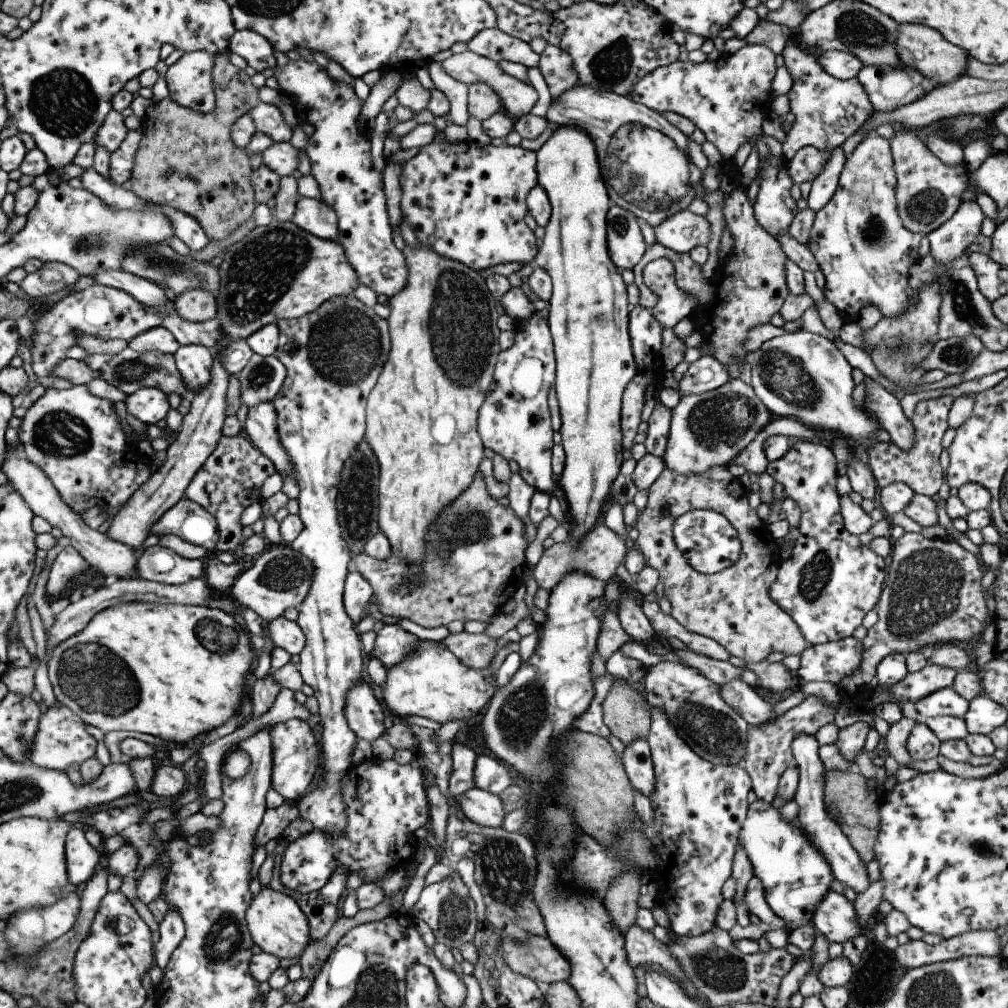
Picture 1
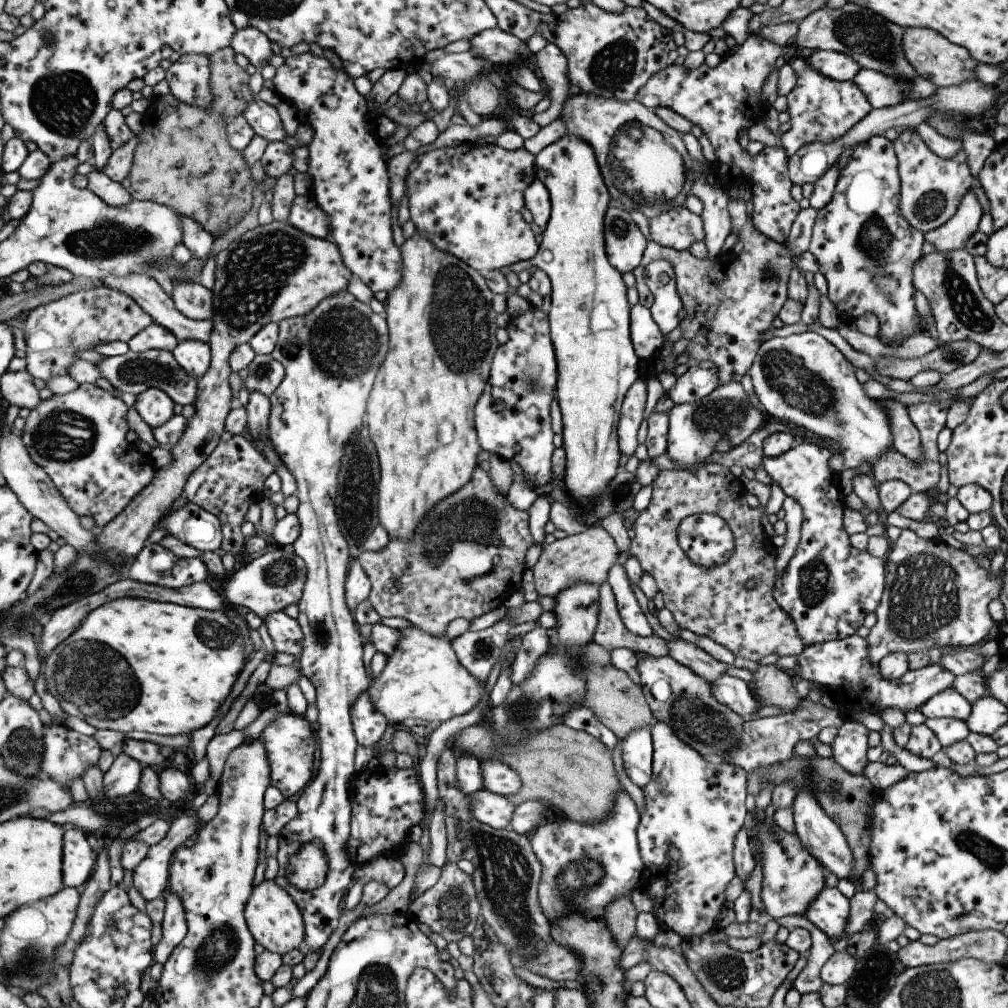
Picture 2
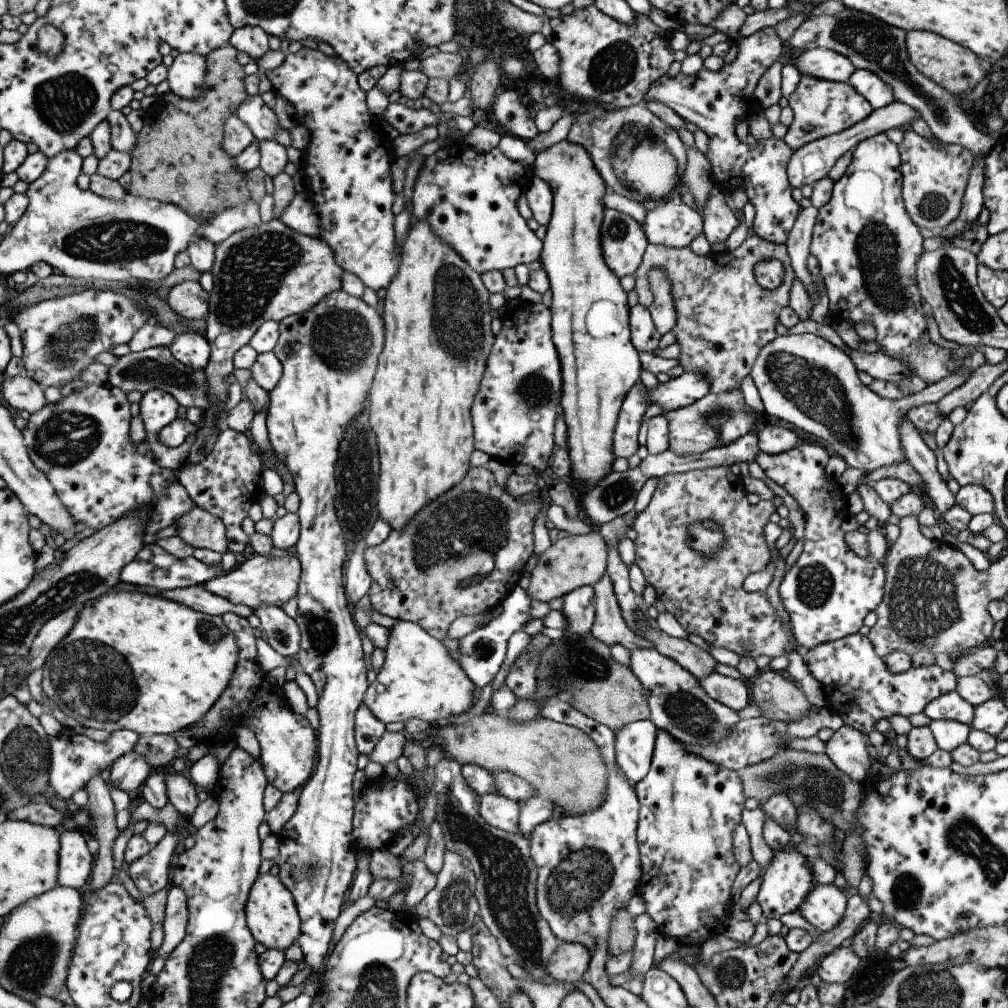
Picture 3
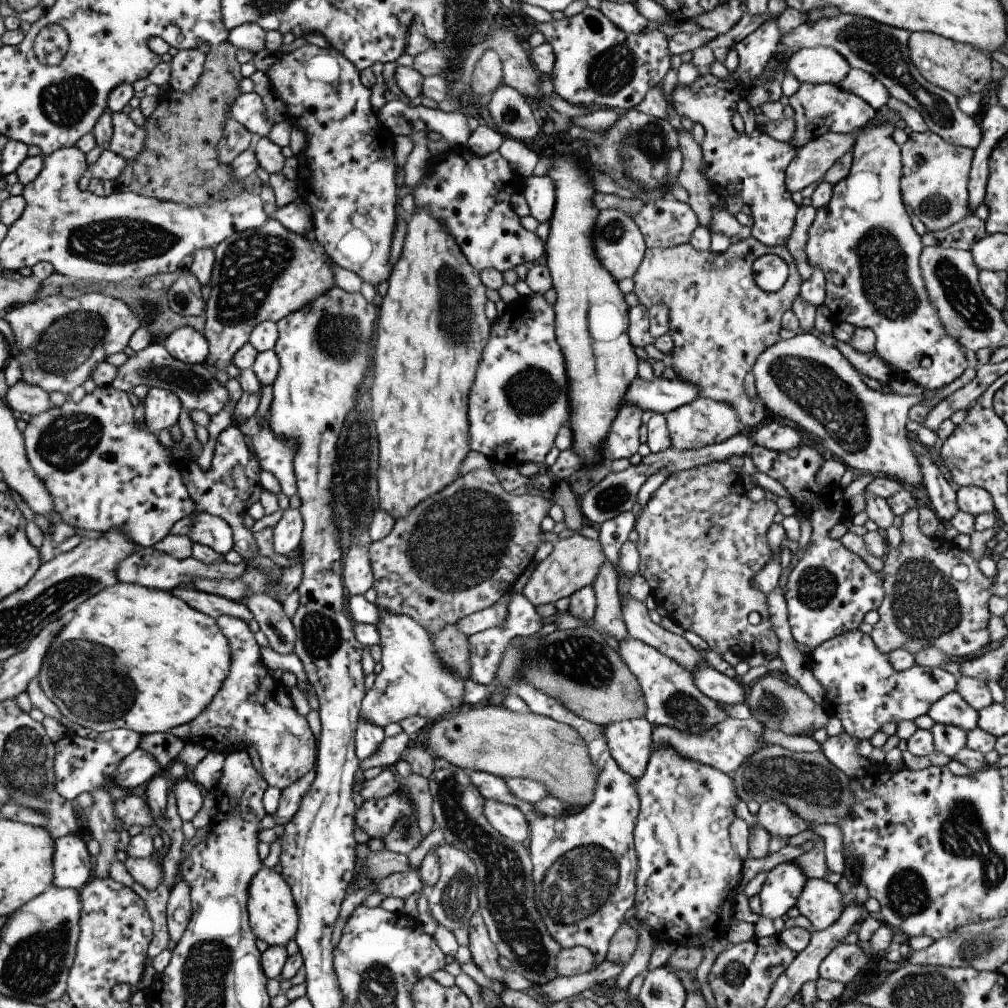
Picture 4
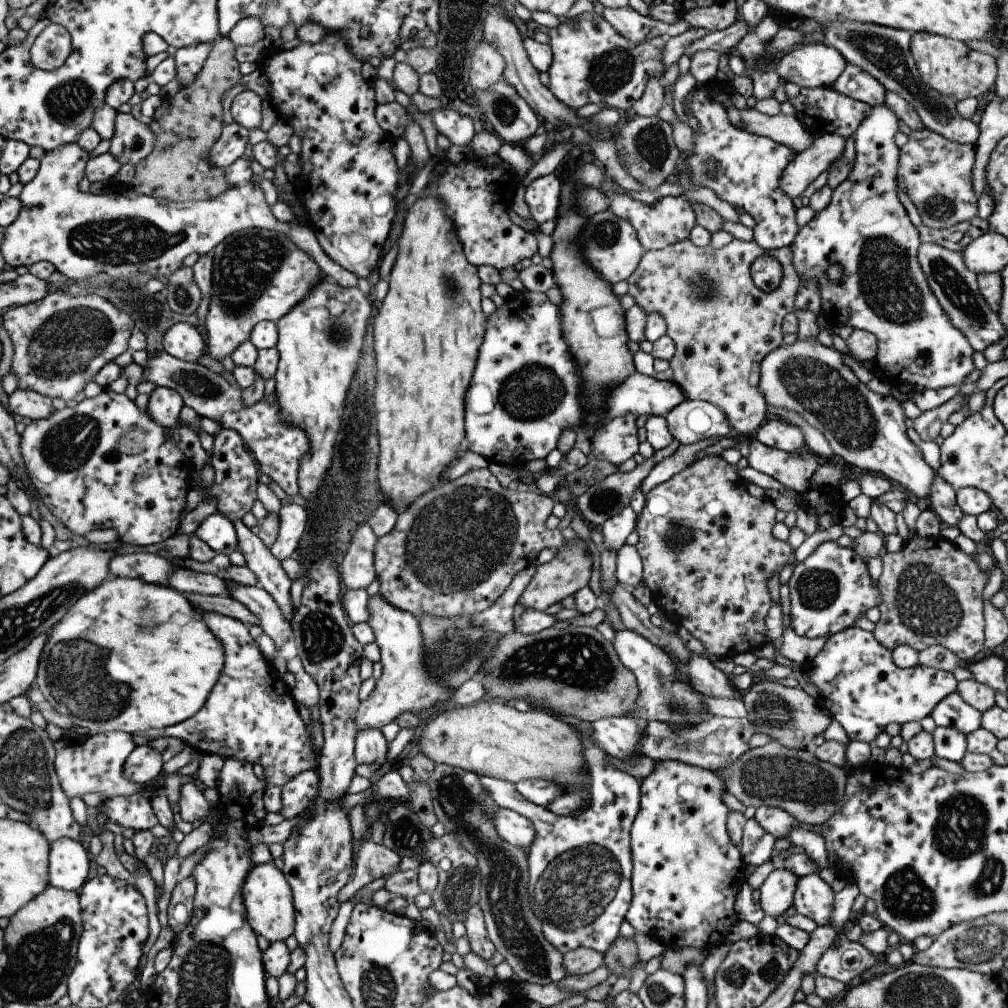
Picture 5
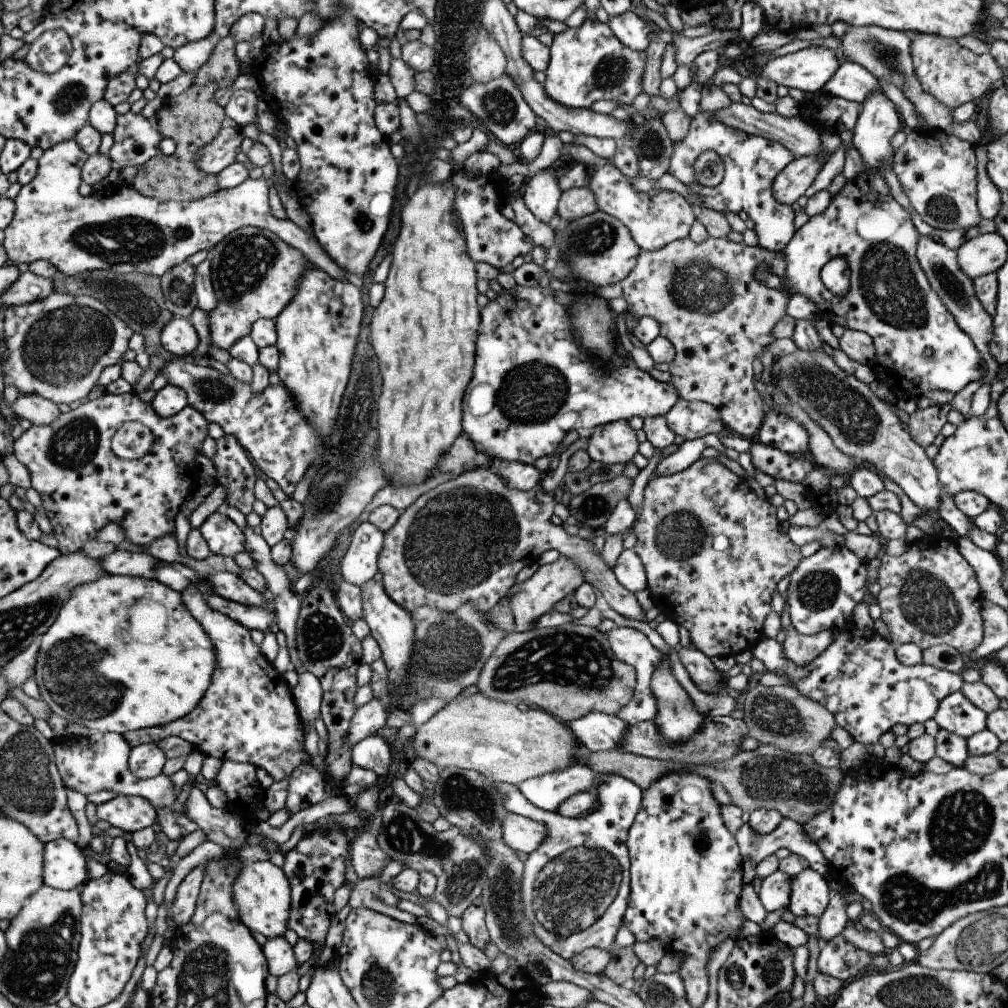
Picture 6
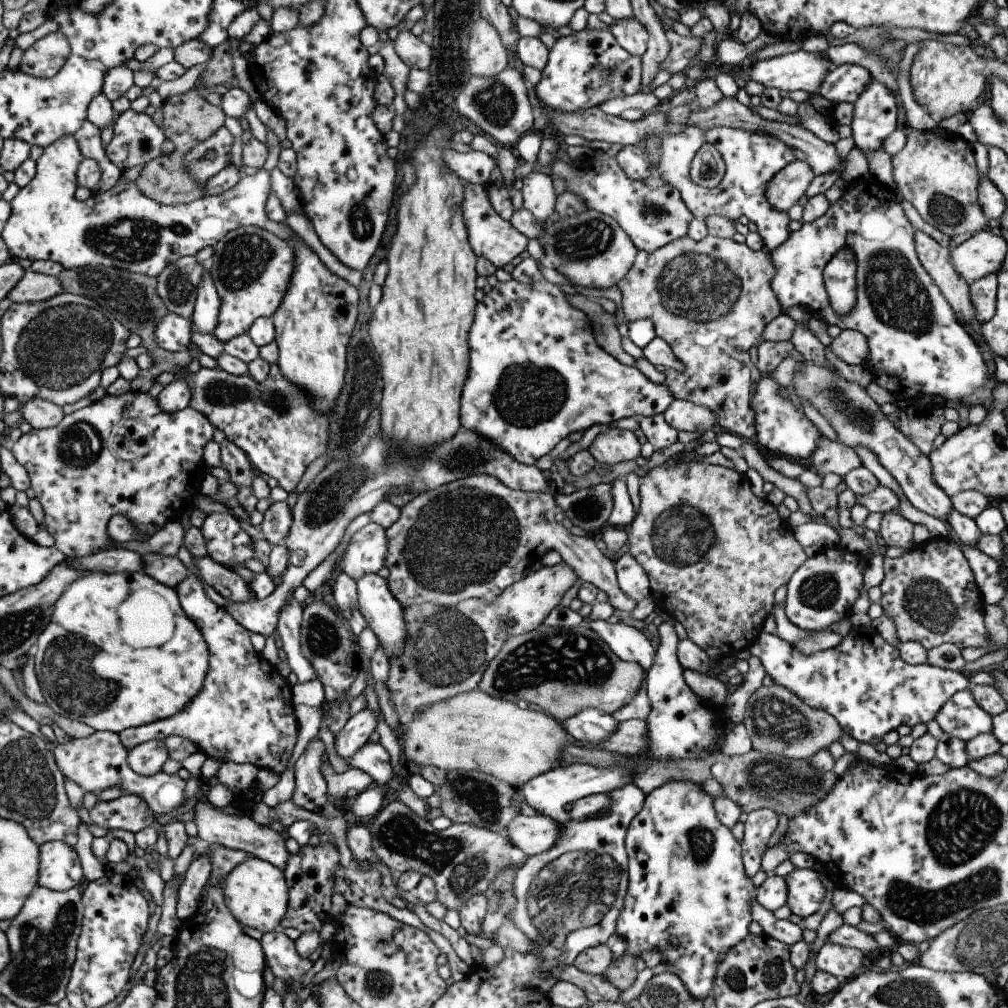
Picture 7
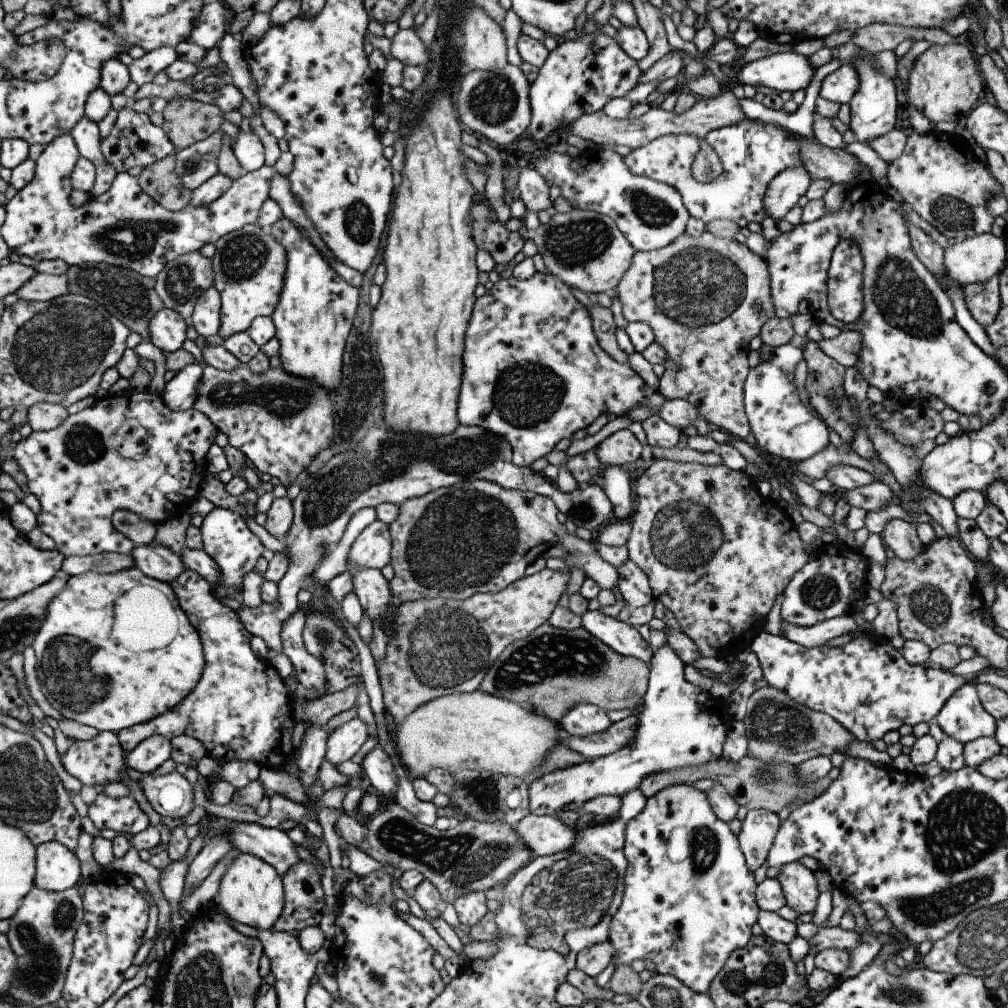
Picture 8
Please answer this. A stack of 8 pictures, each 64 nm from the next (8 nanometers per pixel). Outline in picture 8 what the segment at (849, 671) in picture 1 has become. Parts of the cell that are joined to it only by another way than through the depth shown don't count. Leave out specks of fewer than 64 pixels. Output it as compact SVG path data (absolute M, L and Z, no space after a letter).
M762 631L752 641L750 650L756 654L762 668L762 676L770 686L786 692L794 702L828 714L849 730L856 740L868 743L882 739L888 732L898 731L903 724L914 727L930 722L940 712L946 700L966 684L963 676L950 673L949 670L911 665L906 662L901 650L896 650L887 640L869 636L854 638L844 646L822 645L806 648L786 640L784 636Z

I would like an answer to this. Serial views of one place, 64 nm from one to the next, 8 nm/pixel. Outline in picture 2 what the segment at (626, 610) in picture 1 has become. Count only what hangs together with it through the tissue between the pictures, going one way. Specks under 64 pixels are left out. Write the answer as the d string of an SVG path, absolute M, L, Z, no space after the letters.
M616 562L610 572L608 572L607 583L612 588L615 599L617 600L618 612L622 618L622 624L626 626L628 632L636 634L636 636L652 636L654 631L648 623L648 620L643 613L634 592L625 566L621 566Z

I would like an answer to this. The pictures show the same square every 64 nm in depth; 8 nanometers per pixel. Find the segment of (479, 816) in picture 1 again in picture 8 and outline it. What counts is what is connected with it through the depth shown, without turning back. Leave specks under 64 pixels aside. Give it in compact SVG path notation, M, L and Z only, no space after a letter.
M530 813L514 823L512 828L534 857L566 852L576 842L576 827L566 826L555 816Z

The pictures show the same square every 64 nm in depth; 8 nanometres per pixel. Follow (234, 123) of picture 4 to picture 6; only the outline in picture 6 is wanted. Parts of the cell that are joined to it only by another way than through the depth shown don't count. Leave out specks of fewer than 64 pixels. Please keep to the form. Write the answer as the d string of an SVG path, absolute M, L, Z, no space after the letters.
M224 124L218 136L197 154L195 166L207 175L218 174L236 162L244 138L244 131L240 125L233 127Z

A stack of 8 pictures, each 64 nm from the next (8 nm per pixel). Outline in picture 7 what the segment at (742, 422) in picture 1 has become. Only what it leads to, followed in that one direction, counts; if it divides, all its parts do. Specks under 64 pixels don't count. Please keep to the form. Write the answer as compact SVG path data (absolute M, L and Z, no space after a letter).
M674 399L668 410L663 412L666 422L678 432L702 432L712 430L718 420L706 406L692 404L684 399Z

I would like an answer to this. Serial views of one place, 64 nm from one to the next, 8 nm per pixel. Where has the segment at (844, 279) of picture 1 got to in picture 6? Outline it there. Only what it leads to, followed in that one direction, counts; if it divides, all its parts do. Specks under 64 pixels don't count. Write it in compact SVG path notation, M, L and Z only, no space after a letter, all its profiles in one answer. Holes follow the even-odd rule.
M884 91L874 92L874 94L870 94L866 100L862 103L862 114L858 115L858 120L854 125L853 130L853 141L852 146L856 147L858 150L858 154L862 156L862 160L864 160L864 172L862 174L858 174L857 180L855 182L846 182L844 186L842 186L842 190L836 194L836 196L831 198L830 206L822 212L822 214L816 214L816 216L812 216L809 218L809 221L806 222L801 228L796 231L794 234L794 238L790 240L788 246L781 250L782 258L786 258L786 274L784 274L784 278L786 280L782 280L782 278L776 278L776 282L774 284L770 284L771 289L782 290L787 294L806 294L806 298L808 301L814 302L816 304L817 316L825 316L828 318L830 325L838 325L842 326L842 328L848 329L856 329L858 331L864 331L866 334L870 334L872 340L874 340L875 353L874 358L868 363L871 369L874 372L875 378L880 382L885 382L887 386L890 388L900 388L900 382L902 382L902 390L910 396L910 398L918 398L918 396L922 396L922 394L926 394L926 392L930 392L930 390L944 390L944 392L948 391L952 394L956 394L960 392L964 386L968 386L970 382L976 382L976 380L983 379L984 371L982 367L982 357L972 339L969 337L969 334L966 334L959 326L956 324L956 320L954 320L953 314L950 314L948 310L946 310L946 306L942 304L942 299L936 292L932 286L930 286L930 282L928 282L928 278L926 278L926 274L922 270L920 264L918 264L917 259L917 246L918 240L920 240L920 234L918 229L914 226L912 222L911 216L909 212L904 209L903 206L900 206L896 199L892 196L890 192L890 188L888 188L888 184L886 184L886 180L880 176L880 170L882 170L882 164L890 164L890 166L894 166L894 155L895 149L892 146L892 138L894 138L894 134L900 131L900 118L898 116L899 112L886 98ZM872 188L874 190L878 190L880 192L881 200L862 200L860 198L860 192L863 189L865 192L867 189ZM834 258L845 258L848 261L848 266L850 266L850 290L848 290L848 294L844 296L844 298L838 298L838 296L834 296L826 286L824 286L824 282L822 282L822 278L820 276L822 267L829 263L830 260L834 260Z

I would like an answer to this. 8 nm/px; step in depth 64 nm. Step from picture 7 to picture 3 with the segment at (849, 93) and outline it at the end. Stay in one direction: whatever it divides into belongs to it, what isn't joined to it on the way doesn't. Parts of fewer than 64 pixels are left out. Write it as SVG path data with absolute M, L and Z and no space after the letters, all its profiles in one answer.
M856 69L856 72L850 76L848 84L858 94L862 94L866 98L873 110L881 109L883 106L896 101L892 88L886 82L882 82L882 78L878 78L874 72L869 70Z

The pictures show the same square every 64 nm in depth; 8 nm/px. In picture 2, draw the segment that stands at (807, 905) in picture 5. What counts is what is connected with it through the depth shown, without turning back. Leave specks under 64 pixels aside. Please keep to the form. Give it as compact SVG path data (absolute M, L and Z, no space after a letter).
M824 887L805 916L831 940L842 940L850 918L850 899L837 888Z

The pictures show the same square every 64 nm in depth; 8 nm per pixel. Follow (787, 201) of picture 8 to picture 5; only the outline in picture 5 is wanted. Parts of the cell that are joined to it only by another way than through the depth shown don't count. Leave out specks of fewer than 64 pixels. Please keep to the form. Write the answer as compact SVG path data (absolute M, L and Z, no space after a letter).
M824 133L802 152L796 153L794 160L786 166L780 178L780 187L792 200L801 196L838 157L842 156L846 140L836 133Z

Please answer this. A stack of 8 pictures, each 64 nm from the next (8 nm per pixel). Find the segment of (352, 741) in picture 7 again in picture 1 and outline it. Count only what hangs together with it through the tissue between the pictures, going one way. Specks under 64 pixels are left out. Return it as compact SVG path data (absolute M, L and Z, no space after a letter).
M420 639L418 646L408 656L404 656L400 664L387 670L384 684L375 688L384 708L387 707L396 719L404 720L408 716L424 716L424 718L445 724L452 720L467 721L472 716L483 712L497 691L496 675L492 664L485 670L472 670L466 664L462 664L442 642Z

